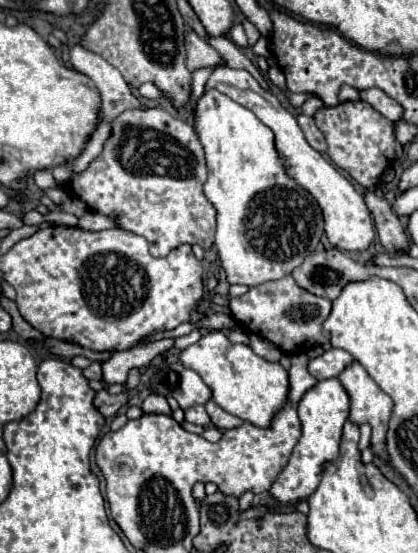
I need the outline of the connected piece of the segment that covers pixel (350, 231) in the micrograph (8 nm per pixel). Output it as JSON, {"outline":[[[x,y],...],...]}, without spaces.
{"outline":[[[225,65],[213,69],[205,85],[205,91],[209,89],[217,89],[225,93],[227,97],[231,97],[235,103],[251,109],[259,117],[259,121],[273,131],[275,149],[279,157],[283,159],[285,173],[289,173],[289,177],[293,177],[297,185],[301,185],[305,191],[309,191],[317,199],[323,211],[323,219],[325,219],[325,233],[333,247],[343,249],[343,251],[363,251],[371,245],[375,237],[375,227],[373,227],[371,213],[363,201],[363,195],[337,167],[333,167],[319,151],[315,151],[305,141],[305,135],[301,127],[297,125],[295,117],[279,103],[279,99],[271,91],[263,89],[245,69],[231,69]]]}

